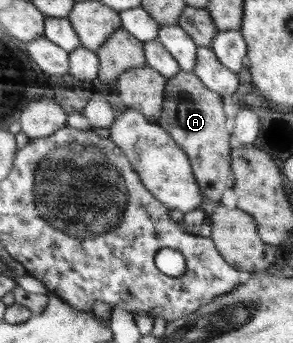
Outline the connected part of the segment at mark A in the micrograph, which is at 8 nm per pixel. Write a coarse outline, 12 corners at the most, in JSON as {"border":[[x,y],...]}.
{"border":[[168,78],[157,123],[189,156],[201,195],[232,188],[222,94]]}

